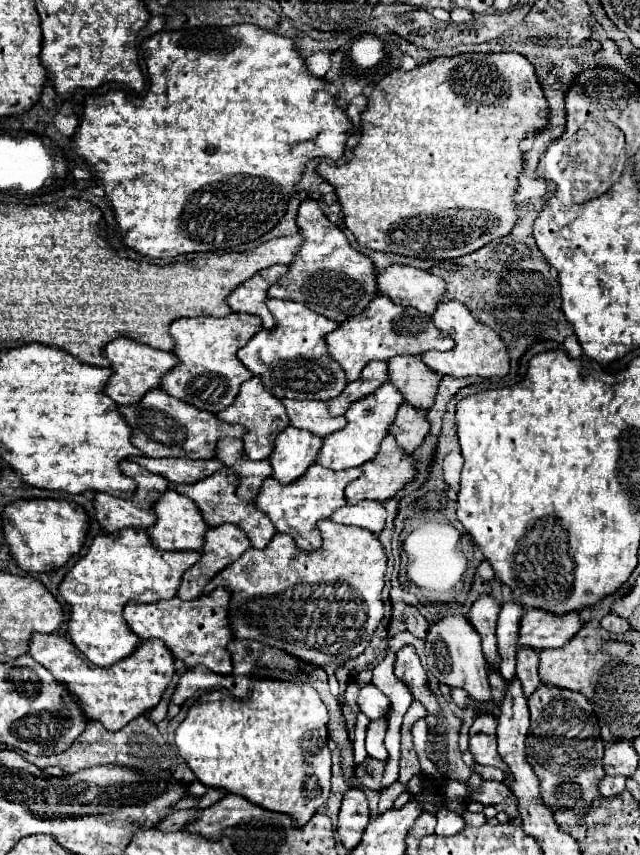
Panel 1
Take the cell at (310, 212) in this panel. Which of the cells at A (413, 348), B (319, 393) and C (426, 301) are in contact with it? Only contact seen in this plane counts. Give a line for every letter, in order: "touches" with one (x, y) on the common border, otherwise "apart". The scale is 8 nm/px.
A: touches (364, 311)
B: touches (307, 307)
C: touches (376, 284)

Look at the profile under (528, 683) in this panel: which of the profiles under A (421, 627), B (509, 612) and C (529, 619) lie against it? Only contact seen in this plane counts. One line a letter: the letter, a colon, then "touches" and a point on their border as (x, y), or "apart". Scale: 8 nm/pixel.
A: apart
B: touches (516, 662)
C: touches (530, 648)

